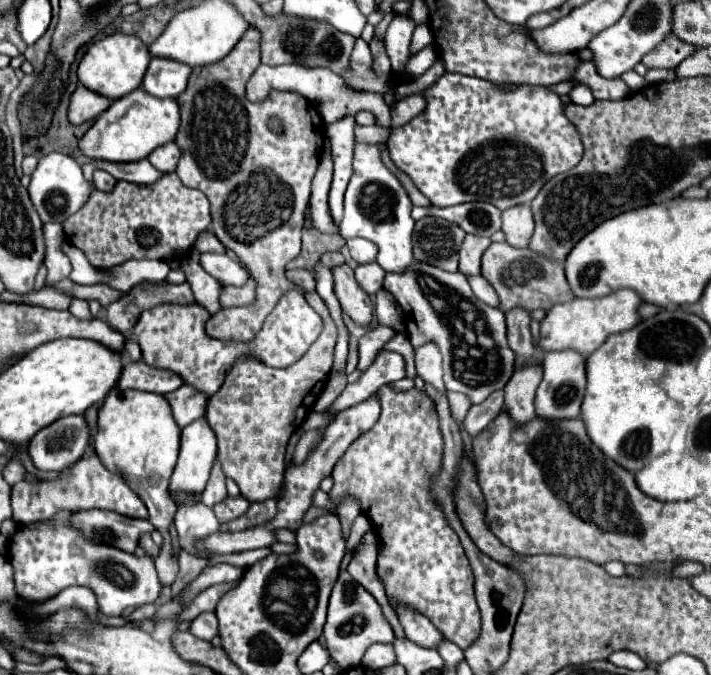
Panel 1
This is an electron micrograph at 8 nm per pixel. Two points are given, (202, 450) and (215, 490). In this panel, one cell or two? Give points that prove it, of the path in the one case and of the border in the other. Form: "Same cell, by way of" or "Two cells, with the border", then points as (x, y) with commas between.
Two cells, with the border (199, 496), (202, 495), (205, 485), (208, 483), (215, 457), (217, 457)

